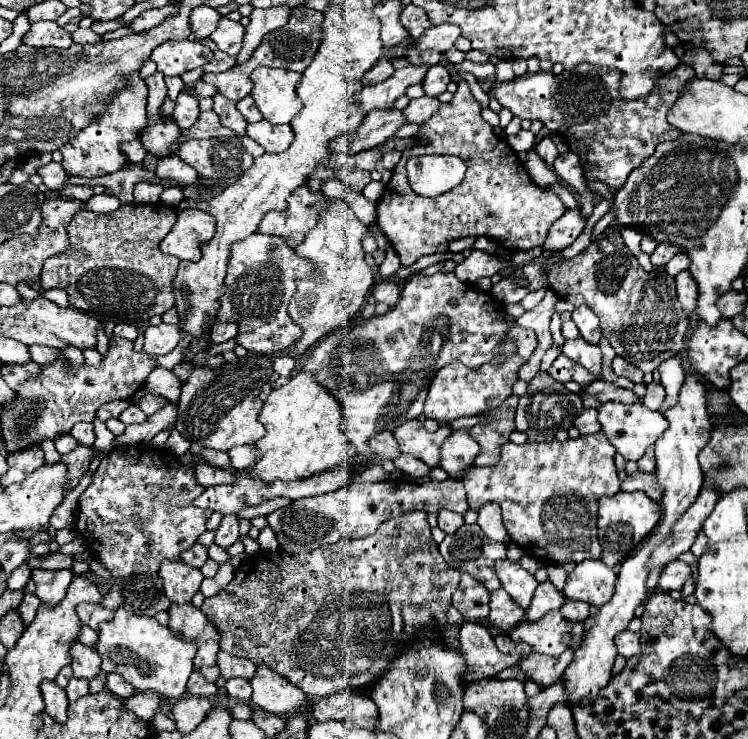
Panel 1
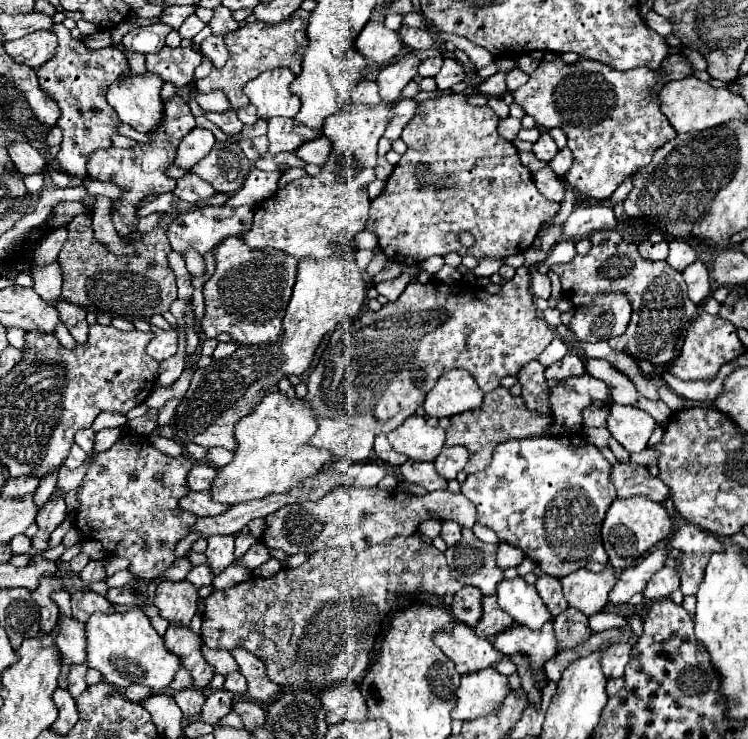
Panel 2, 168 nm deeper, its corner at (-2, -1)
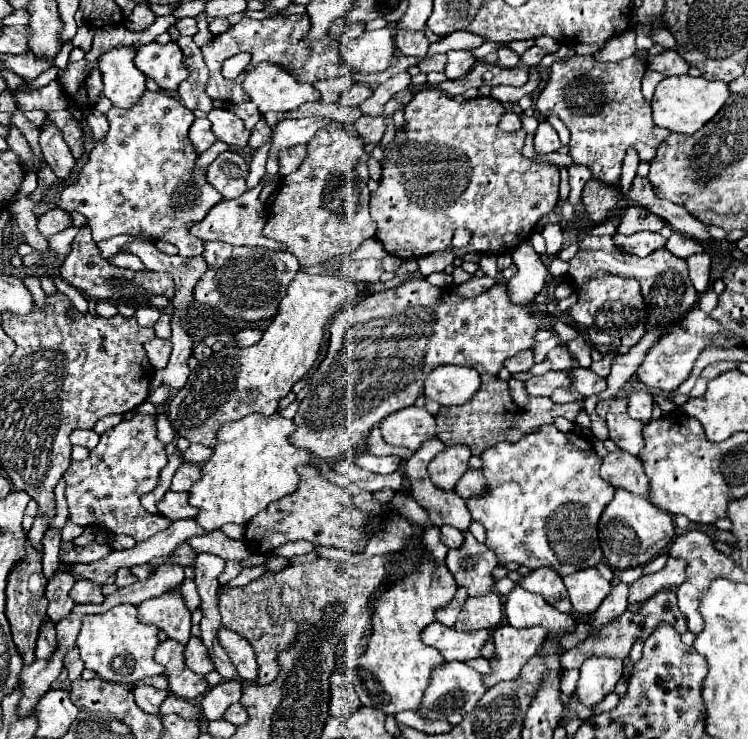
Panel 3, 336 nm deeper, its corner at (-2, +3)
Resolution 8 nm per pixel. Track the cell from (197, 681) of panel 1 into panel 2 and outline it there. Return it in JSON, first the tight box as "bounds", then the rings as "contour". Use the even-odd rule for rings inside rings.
{"bounds":[174,688,206,722],"contour":[[[188,688],[188,690],[180,690],[174,694],[174,700],[178,702],[182,714],[184,714],[184,722],[190,722],[194,720],[200,712],[202,712],[202,704],[206,700],[204,692],[202,690],[194,690],[194,688]]]}

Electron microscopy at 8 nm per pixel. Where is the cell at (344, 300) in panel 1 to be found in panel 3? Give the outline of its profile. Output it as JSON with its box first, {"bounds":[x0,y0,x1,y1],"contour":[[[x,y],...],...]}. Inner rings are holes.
{"bounds":[168,272,358,448],"contour":[[[298,272],[260,342],[248,348],[222,348],[214,352],[192,370],[186,386],[172,396],[168,402],[168,418],[176,434],[214,448],[218,444],[216,432],[222,424],[262,410],[266,416],[274,414],[278,400],[286,396],[316,362],[326,322],[342,310],[346,300],[354,300],[356,296],[358,288],[352,280],[336,274]]]}

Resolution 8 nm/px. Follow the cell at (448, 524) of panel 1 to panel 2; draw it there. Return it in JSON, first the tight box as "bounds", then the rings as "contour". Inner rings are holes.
{"bounds":[440,520,460,546],"contour":[[[446,520],[446,522],[442,522],[442,532],[440,532],[440,536],[442,536],[442,540],[448,544],[448,546],[454,546],[458,540],[460,540],[460,524],[458,522],[454,522],[454,520]]]}

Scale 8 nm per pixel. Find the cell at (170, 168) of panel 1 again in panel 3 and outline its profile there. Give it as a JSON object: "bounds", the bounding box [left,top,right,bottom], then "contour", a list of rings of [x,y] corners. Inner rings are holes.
{"bounds":[190,118,216,154],"contour":[[[196,118],[194,124],[190,126],[190,144],[192,144],[192,148],[200,154],[200,152],[208,150],[214,142],[216,142],[216,136],[212,132],[210,120],[208,118]]]}

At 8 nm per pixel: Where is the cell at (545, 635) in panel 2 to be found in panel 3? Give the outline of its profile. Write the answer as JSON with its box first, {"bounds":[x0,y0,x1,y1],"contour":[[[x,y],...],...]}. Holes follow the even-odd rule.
{"bounds":[486,626,548,688],"contour":[[[498,626],[492,634],[492,640],[496,644],[496,656],[490,658],[492,674],[486,674],[486,688],[504,682],[514,680],[522,666],[538,652],[546,638],[548,630],[542,626],[534,628],[514,628],[514,626]]]}

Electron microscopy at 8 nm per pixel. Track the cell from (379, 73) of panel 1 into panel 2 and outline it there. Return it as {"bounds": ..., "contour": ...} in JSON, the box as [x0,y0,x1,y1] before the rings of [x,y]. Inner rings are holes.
{"bounds":[348,80,380,104],"contour":[[[360,80],[352,94],[348,104],[378,104],[380,96],[378,96],[378,84],[372,80]]]}

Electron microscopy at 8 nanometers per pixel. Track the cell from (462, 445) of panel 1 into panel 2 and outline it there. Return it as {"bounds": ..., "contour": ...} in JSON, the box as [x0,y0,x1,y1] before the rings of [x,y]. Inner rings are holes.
{"bounds":[434,446,468,480],"contour":[[[444,446],[438,458],[434,460],[436,470],[446,480],[454,480],[460,470],[464,470],[468,462],[468,450],[464,446]]]}

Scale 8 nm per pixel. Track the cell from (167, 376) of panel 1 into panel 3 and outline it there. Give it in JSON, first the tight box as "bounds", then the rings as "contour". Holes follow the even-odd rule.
{"bounds":[144,338,170,370],"contour":[[[152,338],[144,344],[144,350],[148,354],[148,360],[150,364],[156,368],[156,370],[162,370],[168,362],[168,356],[170,356],[170,340],[164,340],[164,338]]]}

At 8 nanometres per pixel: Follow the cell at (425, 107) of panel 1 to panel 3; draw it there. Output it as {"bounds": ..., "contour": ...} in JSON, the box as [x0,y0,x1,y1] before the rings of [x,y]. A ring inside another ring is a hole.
{"bounds":[356,116,386,142],"contour":[[[362,116],[356,124],[356,132],[366,140],[366,142],[380,142],[384,132],[386,132],[386,120],[384,116]]]}

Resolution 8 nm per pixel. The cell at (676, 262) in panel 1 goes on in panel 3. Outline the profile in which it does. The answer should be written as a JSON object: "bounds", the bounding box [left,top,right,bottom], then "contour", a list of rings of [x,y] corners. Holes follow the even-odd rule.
{"bounds":[666,232,702,258],"contour":[[[674,232],[670,238],[668,238],[668,244],[666,244],[666,250],[678,258],[688,258],[696,252],[702,252],[702,244],[700,242],[694,242],[694,238],[686,238],[678,232]]]}

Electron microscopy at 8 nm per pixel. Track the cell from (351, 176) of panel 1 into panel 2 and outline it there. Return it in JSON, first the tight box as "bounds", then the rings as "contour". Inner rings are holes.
{"bounds":[244,102,392,260],"contour":[[[390,102],[376,106],[350,104],[350,112],[334,114],[324,122],[324,136],[334,144],[332,152],[316,176],[302,176],[288,182],[274,196],[264,200],[254,214],[254,226],[244,242],[250,248],[282,250],[298,260],[322,260],[334,254],[352,258],[356,254],[354,236],[368,220],[368,184],[376,180],[376,144],[392,118]],[[338,244],[342,248],[338,248]]]}

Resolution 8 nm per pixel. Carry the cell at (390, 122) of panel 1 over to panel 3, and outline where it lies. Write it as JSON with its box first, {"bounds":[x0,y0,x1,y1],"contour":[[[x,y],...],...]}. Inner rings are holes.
{"bounds":[278,144,308,176],"contour":[[[300,144],[300,146],[292,146],[292,148],[282,150],[282,154],[278,154],[278,156],[280,156],[280,174],[286,176],[286,174],[294,172],[300,166],[302,158],[306,158],[308,154],[306,154],[306,146]]]}

